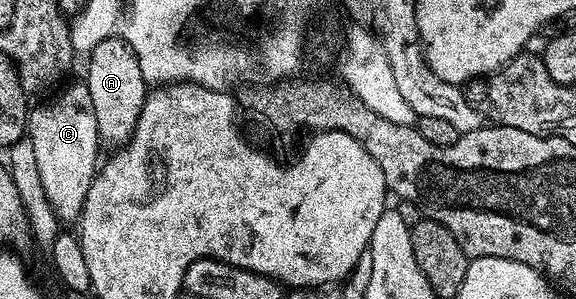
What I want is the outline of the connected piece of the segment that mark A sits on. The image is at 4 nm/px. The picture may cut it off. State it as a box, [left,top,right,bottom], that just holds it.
[83,36,149,147]

